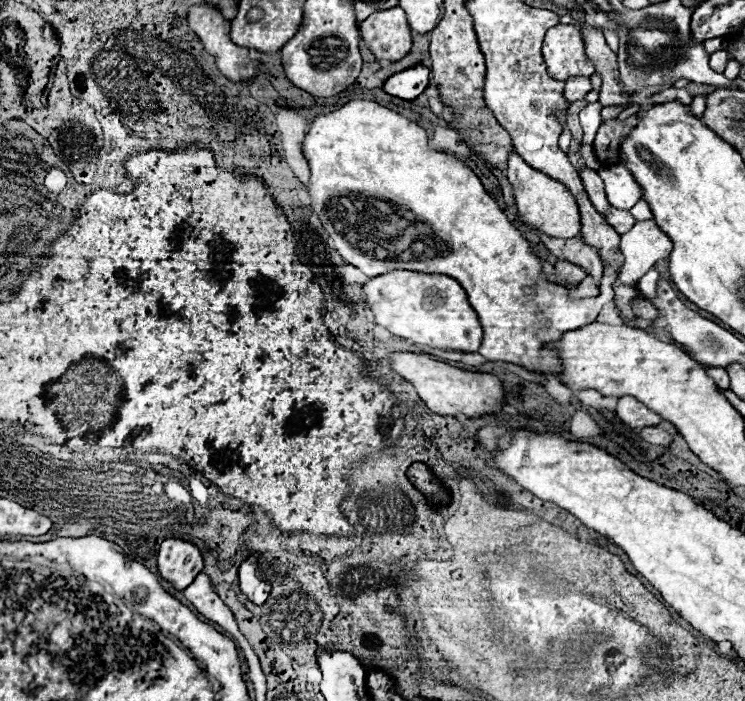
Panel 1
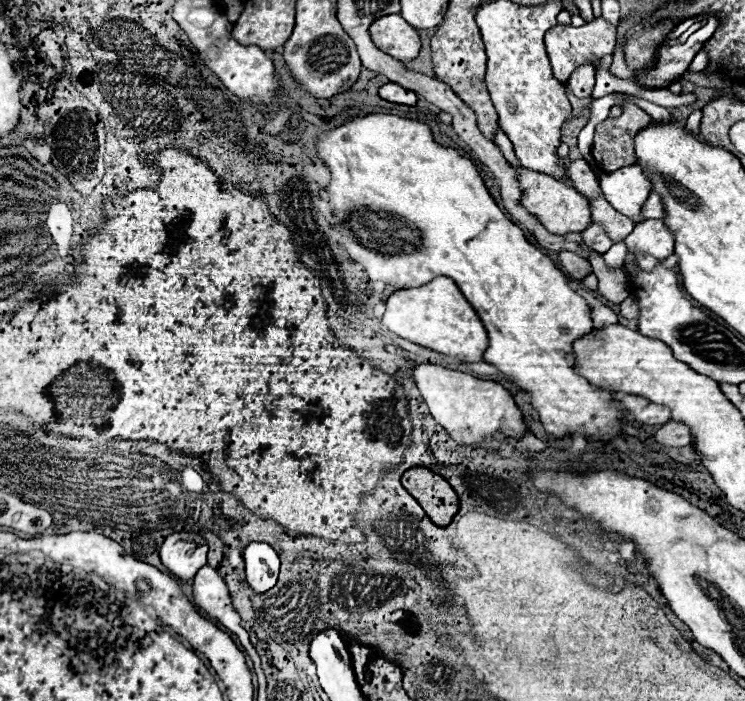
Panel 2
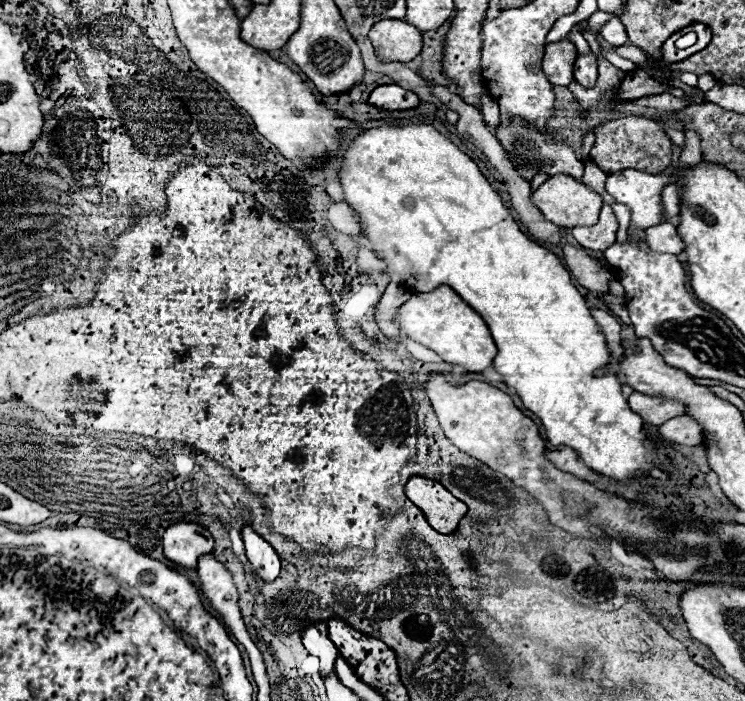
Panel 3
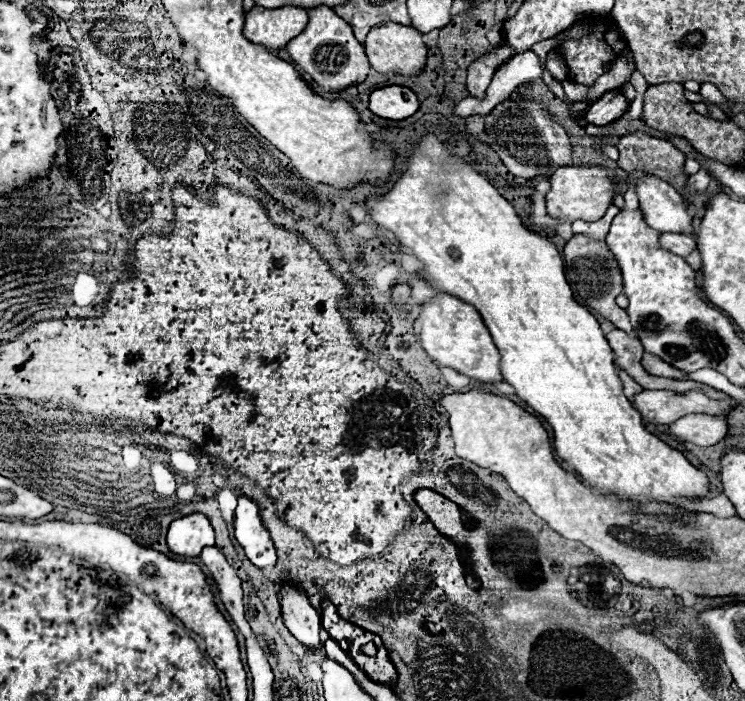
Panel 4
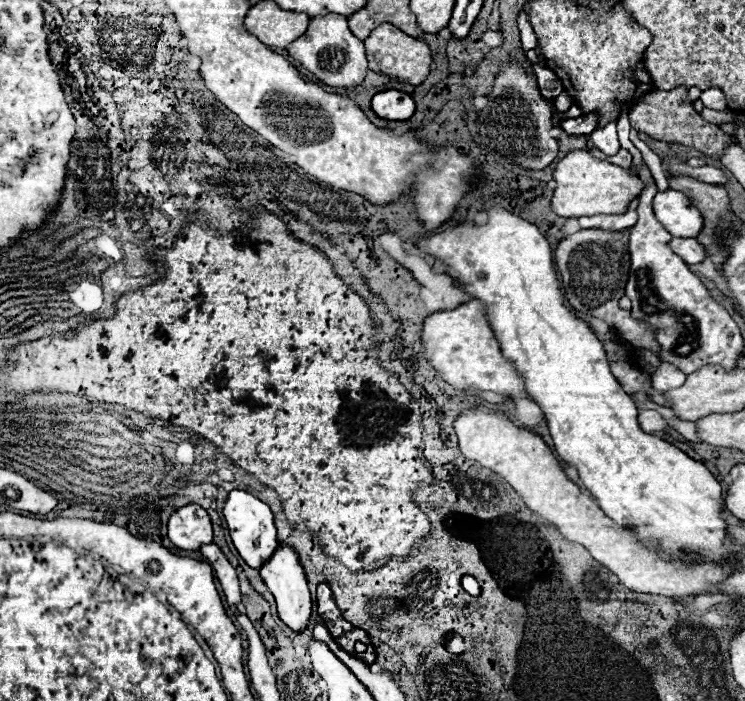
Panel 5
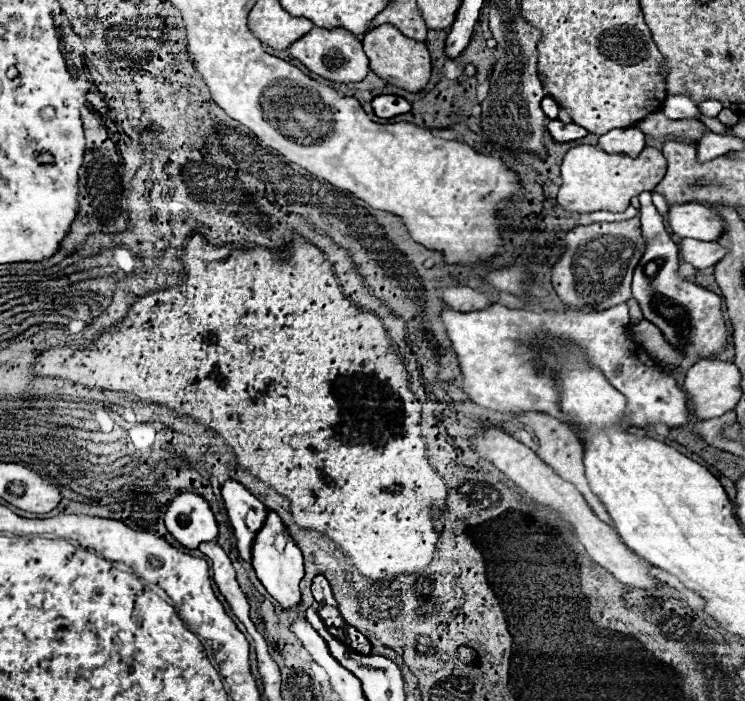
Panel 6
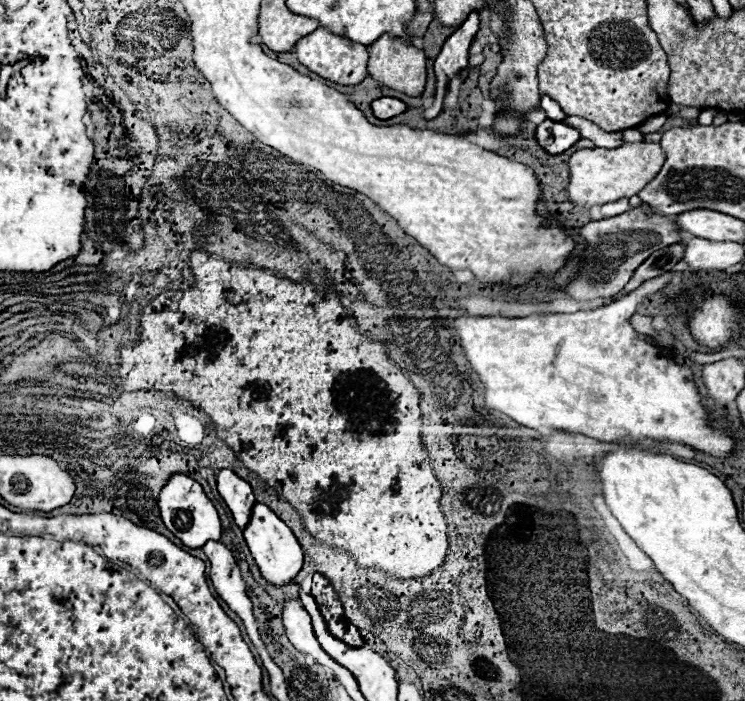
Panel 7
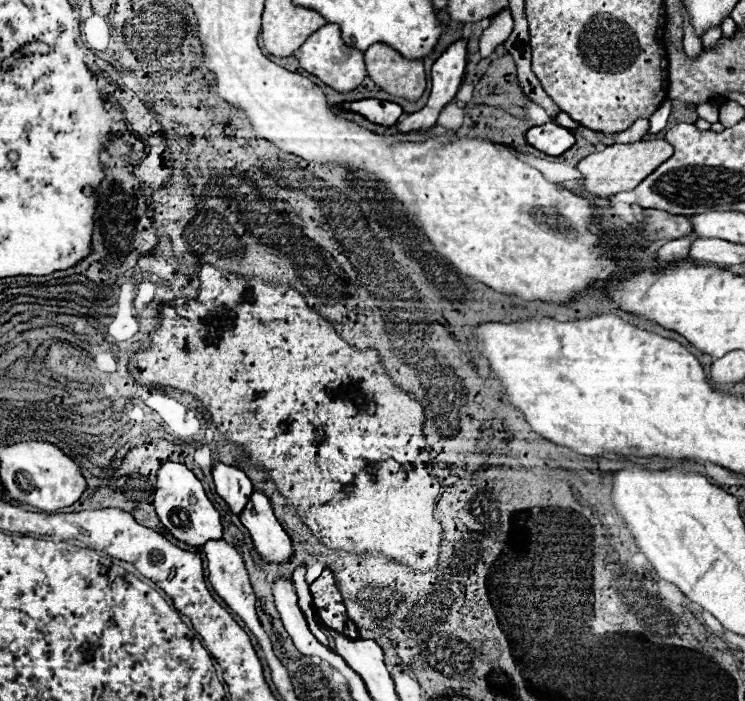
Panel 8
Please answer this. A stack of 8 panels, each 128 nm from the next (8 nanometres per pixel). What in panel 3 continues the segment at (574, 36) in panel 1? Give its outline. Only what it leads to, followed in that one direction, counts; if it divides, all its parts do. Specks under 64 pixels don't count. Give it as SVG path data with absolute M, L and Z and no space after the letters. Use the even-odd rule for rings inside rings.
M612 18L608 24L604 24L602 36L604 36L612 46L622 46L622 44L628 40L626 30L624 30L624 26L618 22L618 18ZM572 42L548 44L542 60L542 70L554 86L568 86L572 82L572 68L576 60L576 48Z

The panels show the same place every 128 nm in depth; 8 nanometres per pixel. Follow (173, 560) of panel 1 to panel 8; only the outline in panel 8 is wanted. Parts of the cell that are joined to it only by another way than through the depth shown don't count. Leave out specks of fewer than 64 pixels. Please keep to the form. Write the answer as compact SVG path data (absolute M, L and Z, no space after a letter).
M164 462L156 476L158 476L158 484L154 492L154 508L160 522L172 532L174 538L192 546L202 546L208 540L222 538L222 524L218 510L208 500L200 480L184 464Z

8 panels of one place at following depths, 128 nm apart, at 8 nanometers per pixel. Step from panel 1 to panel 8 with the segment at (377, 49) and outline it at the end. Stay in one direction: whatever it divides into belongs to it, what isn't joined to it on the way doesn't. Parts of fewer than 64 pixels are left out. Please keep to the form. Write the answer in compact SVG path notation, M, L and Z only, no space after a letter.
M372 44L364 52L368 76L388 94L416 102L426 88L424 64L420 60L404 60L386 44Z

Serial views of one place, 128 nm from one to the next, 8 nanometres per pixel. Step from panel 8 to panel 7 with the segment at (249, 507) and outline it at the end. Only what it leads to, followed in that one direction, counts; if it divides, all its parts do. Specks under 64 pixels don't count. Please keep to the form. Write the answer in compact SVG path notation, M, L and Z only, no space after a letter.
M260 502L254 504L250 522L244 528L244 538L246 538L246 544L248 544L252 556L254 556L256 564L258 564L262 576L270 584L276 584L276 586L288 584L300 572L300 568L302 568L300 544L298 544L296 536L292 534L292 530L266 504L260 504Z

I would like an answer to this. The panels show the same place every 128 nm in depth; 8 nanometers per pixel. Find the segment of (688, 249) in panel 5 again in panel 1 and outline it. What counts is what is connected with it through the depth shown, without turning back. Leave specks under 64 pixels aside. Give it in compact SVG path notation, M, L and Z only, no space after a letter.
M642 220L620 236L620 250L624 254L624 266L618 278L622 284L634 286L658 260L670 256L672 240L654 220Z

